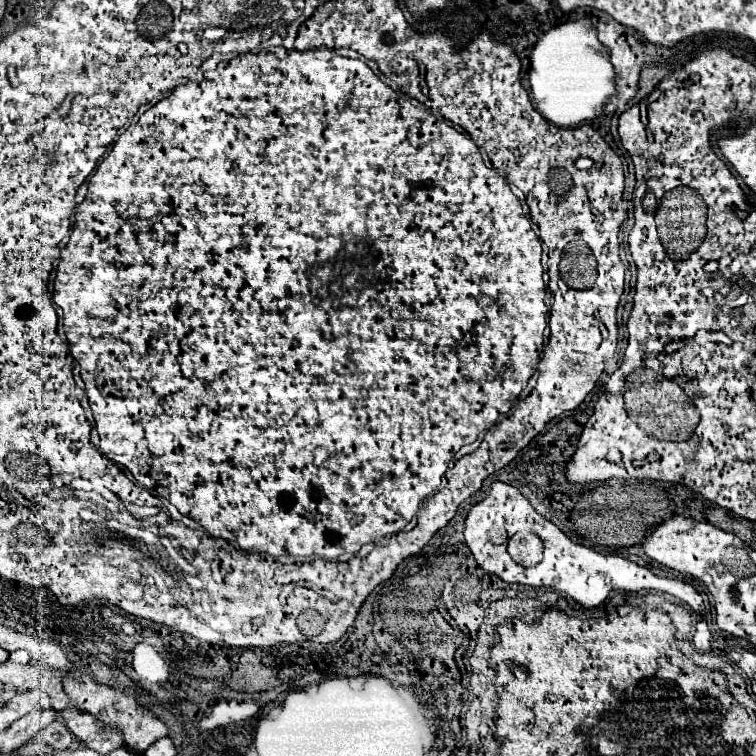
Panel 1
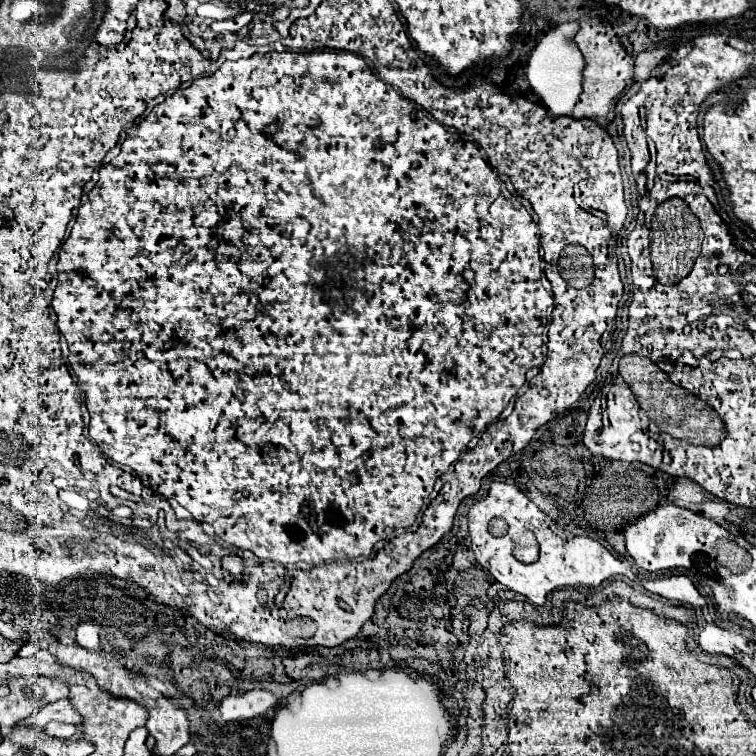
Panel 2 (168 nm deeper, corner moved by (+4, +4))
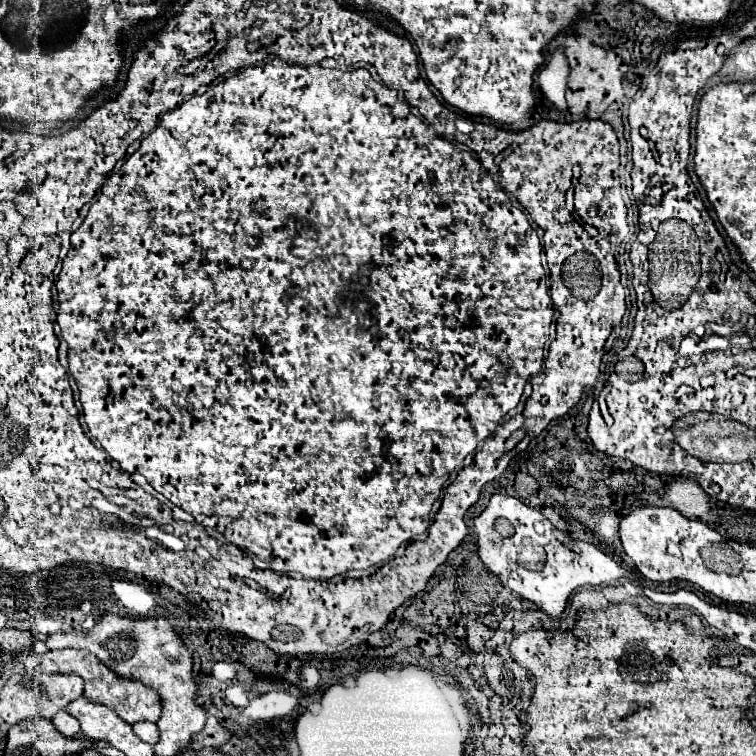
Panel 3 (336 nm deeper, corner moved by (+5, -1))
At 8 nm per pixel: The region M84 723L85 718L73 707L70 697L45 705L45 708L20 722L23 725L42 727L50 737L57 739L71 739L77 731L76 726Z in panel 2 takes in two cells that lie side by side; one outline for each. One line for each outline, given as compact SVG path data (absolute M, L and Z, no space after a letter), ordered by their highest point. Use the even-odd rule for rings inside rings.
M67 697L45 705L45 708L41 708L40 711L37 711L33 716L24 719L20 724L44 728L47 723L51 721L60 721L82 726L85 723L85 718L77 712L75 707L73 707L70 697Z
M51 721L44 727L50 737L57 737L57 739L71 739L77 731L76 725L64 723L60 721Z

